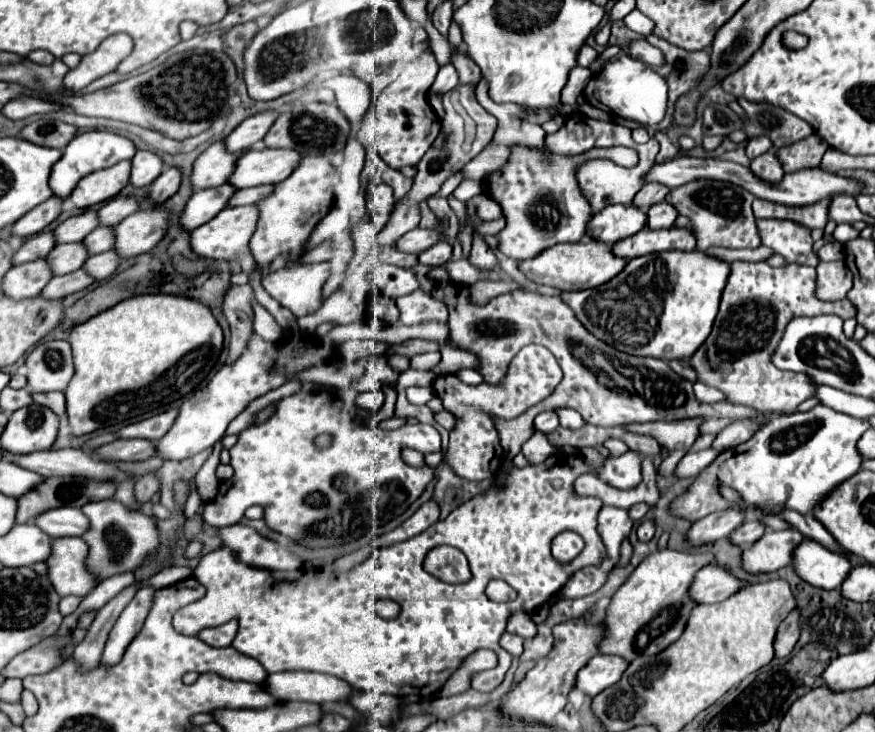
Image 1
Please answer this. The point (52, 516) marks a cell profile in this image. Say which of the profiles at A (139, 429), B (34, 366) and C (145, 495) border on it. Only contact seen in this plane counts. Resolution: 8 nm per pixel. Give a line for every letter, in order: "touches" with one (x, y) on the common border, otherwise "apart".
A: apart
B: apart
C: apart

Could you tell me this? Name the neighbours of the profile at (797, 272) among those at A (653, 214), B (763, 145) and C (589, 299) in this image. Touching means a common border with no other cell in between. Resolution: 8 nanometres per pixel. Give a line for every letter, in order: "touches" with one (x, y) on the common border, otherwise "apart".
A: apart
B: apart
C: touches (715, 315)

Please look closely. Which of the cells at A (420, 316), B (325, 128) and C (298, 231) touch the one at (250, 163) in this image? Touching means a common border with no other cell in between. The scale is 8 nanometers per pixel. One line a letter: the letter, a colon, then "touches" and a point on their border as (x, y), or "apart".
A: apart
B: touches (283, 148)
C: touches (291, 171)

